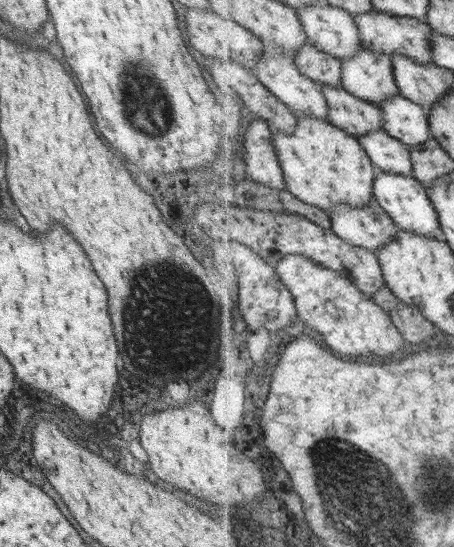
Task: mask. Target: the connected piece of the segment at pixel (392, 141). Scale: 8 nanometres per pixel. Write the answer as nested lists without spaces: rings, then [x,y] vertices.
[[[382,129],[358,138],[378,170],[414,175],[414,158],[410,146]]]

